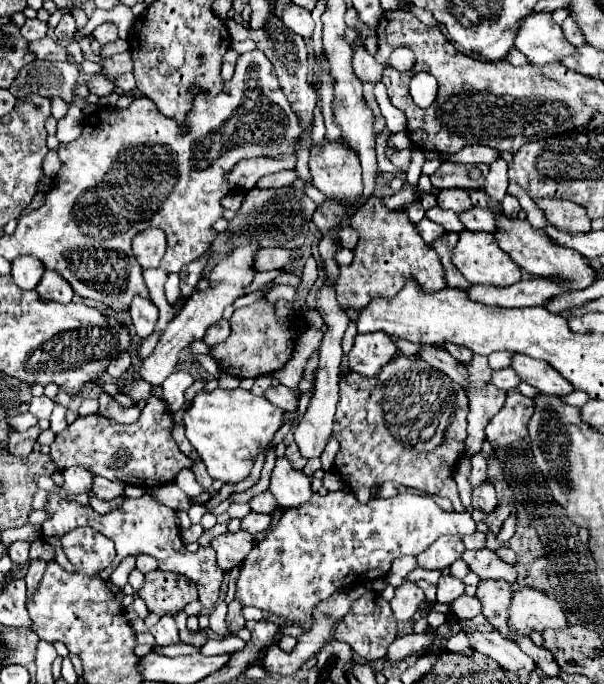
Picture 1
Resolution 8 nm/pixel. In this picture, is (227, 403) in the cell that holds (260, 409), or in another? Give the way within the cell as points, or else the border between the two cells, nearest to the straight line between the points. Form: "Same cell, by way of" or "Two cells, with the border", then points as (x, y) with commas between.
Same cell, by way of (244, 411)

